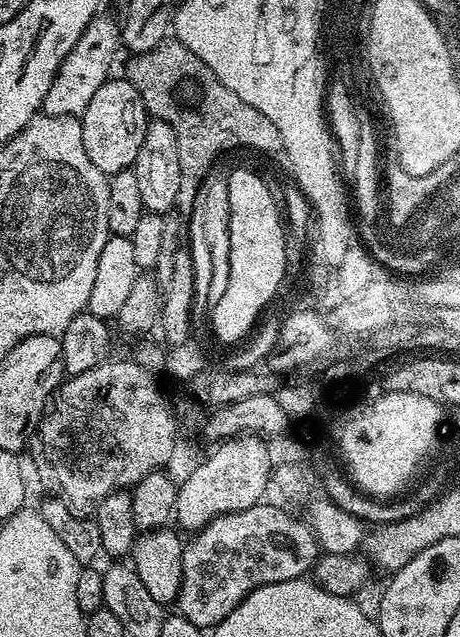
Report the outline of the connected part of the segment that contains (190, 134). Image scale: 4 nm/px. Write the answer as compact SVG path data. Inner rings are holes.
M173 36L166 37L165 41L147 52L132 55L128 60L130 62L123 70L124 77L128 78L135 92L139 92L146 111L153 118L163 120L171 124L171 128L175 128L182 179L186 183L200 183L208 174L209 165L213 161L211 134L217 134L217 124L203 124L199 112L187 112L183 108L187 106L187 100L193 92L193 76L201 76L203 60L199 60L199 56L191 52L191 48L187 48Z

